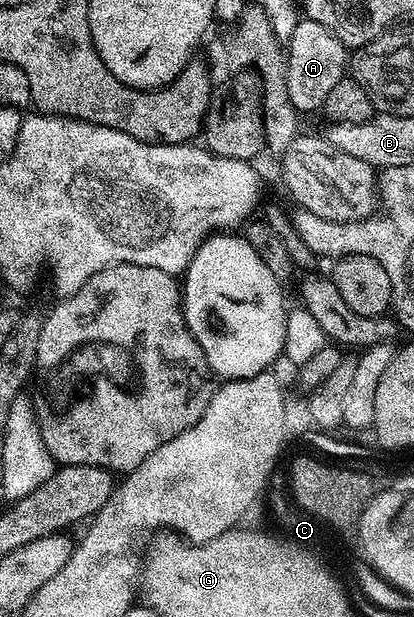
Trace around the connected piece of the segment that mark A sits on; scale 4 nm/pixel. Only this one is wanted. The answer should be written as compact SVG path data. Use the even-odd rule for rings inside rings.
M300 18L287 36L285 80L289 102L297 113L319 113L330 95L330 90L334 90L334 86L338 86L338 82L346 74L350 64L349 49L337 36L330 34L326 26L318 26L318 22L307 18Z

